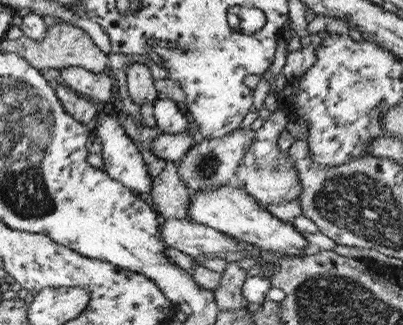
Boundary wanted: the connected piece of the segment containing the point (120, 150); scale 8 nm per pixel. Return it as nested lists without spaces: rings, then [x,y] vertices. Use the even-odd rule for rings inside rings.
[[[98,112],[95,115],[91,134],[95,134],[100,140],[102,145],[101,157],[103,160],[103,171],[114,180],[121,182],[126,188],[129,188],[132,192],[142,198],[147,198],[150,190],[150,177],[147,173],[143,158],[137,150],[136,142],[132,142],[130,136],[128,136],[121,126],[118,126],[119,122],[115,118],[110,116],[104,116],[104,113]]]

